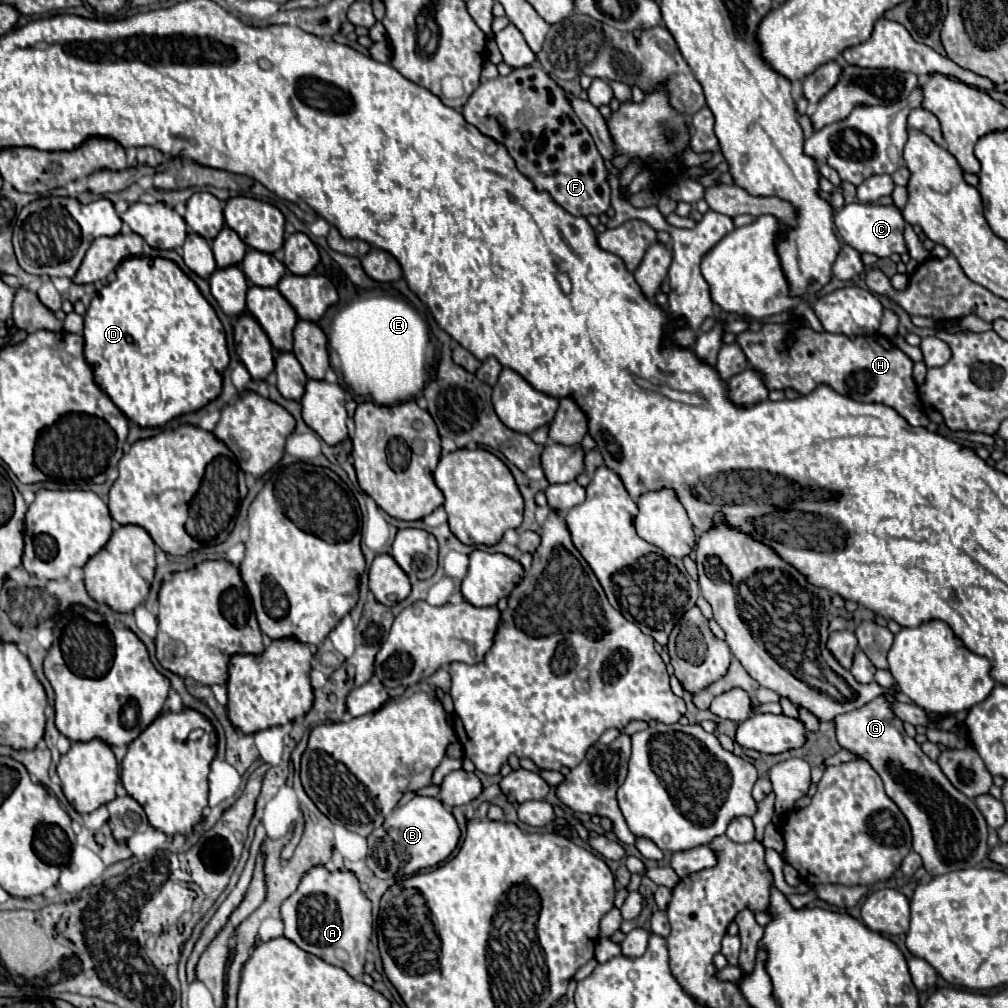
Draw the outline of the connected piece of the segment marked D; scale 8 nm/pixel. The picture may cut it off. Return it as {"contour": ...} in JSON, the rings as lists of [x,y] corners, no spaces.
{"contour":[[[143,257],[143,259],[135,259],[131,263],[127,263],[127,259],[123,259],[119,263],[119,267],[115,269],[115,279],[109,285],[103,285],[99,289],[99,293],[93,297],[93,301],[87,307],[85,313],[85,357],[87,363],[93,363],[95,369],[95,381],[101,385],[101,389],[111,397],[111,401],[137,425],[141,427],[161,427],[167,421],[171,421],[177,415],[189,413],[189,411],[197,411],[201,407],[205,407],[209,401],[213,401],[219,393],[221,393],[221,381],[223,381],[223,369],[229,363],[229,353],[227,353],[227,343],[225,343],[225,331],[223,325],[215,313],[215,309],[209,305],[209,301],[201,295],[199,287],[193,283],[193,279],[189,275],[185,275],[177,263],[163,259],[163,257]]]}

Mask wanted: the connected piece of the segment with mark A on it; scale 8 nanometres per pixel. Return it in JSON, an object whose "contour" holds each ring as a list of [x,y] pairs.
{"contour":[[[323,865],[311,867],[299,881],[299,887],[281,903],[285,937],[303,951],[345,969],[351,977],[363,977],[367,943],[371,939],[371,901],[361,891],[359,881],[349,869],[329,871]]]}

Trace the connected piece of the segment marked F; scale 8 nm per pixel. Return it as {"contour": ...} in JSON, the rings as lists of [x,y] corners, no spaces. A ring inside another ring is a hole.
{"contour":[[[541,67],[511,71],[505,77],[481,81],[463,105],[463,117],[483,135],[503,143],[515,159],[517,169],[533,181],[539,191],[547,191],[571,215],[601,215],[609,209],[609,183],[603,157],[599,155],[587,127],[575,115],[571,103],[563,99],[557,81]]]}

